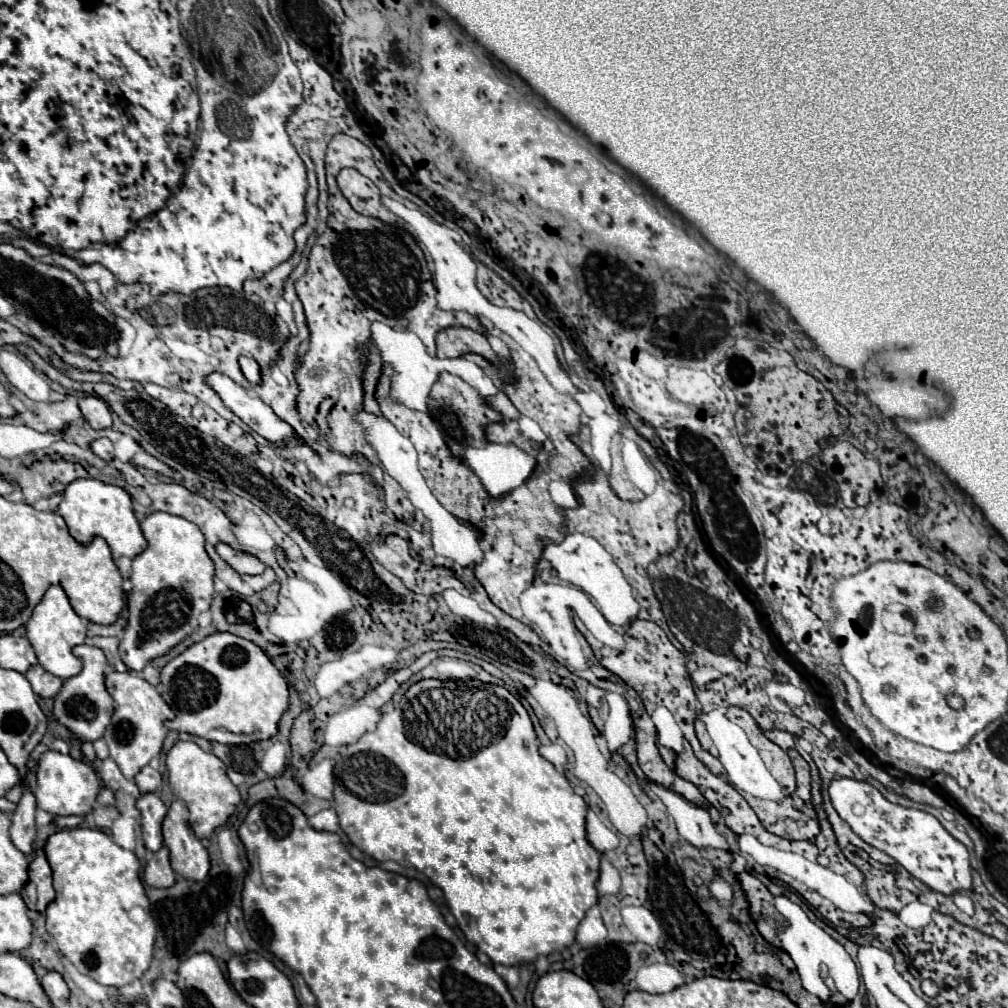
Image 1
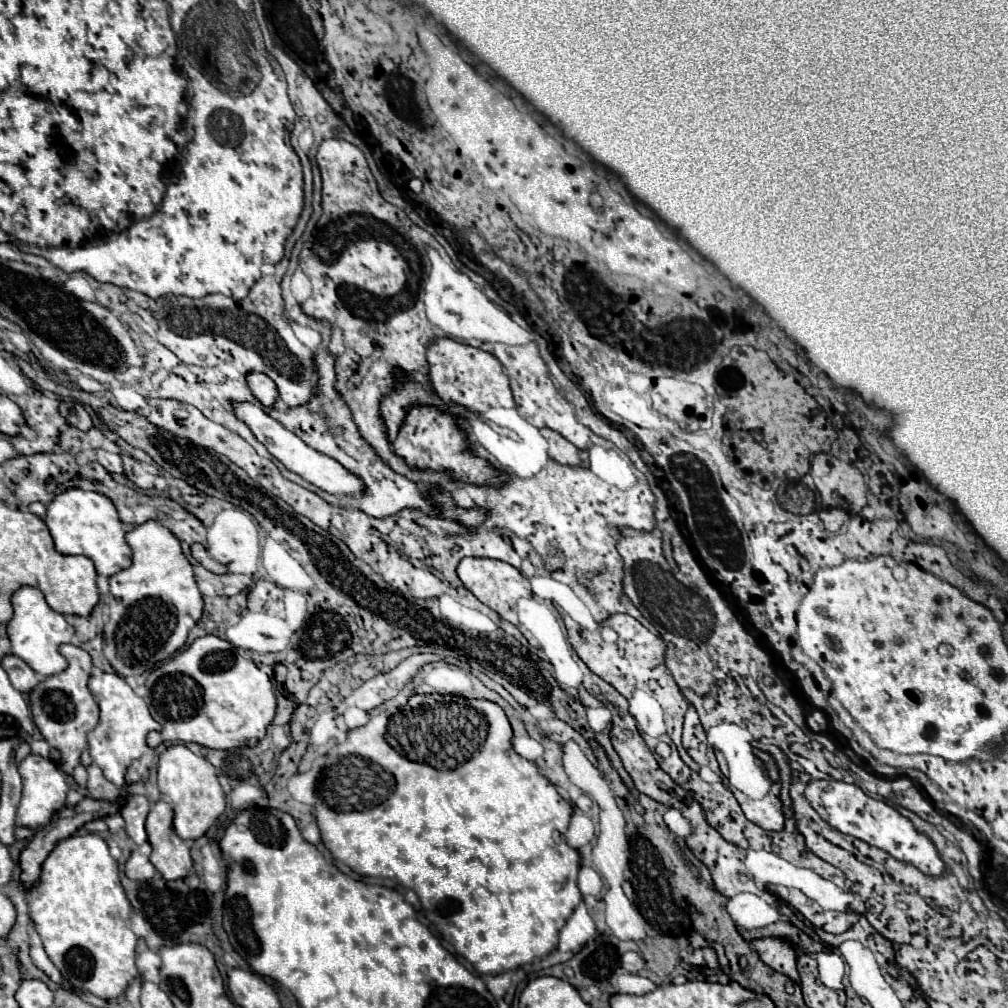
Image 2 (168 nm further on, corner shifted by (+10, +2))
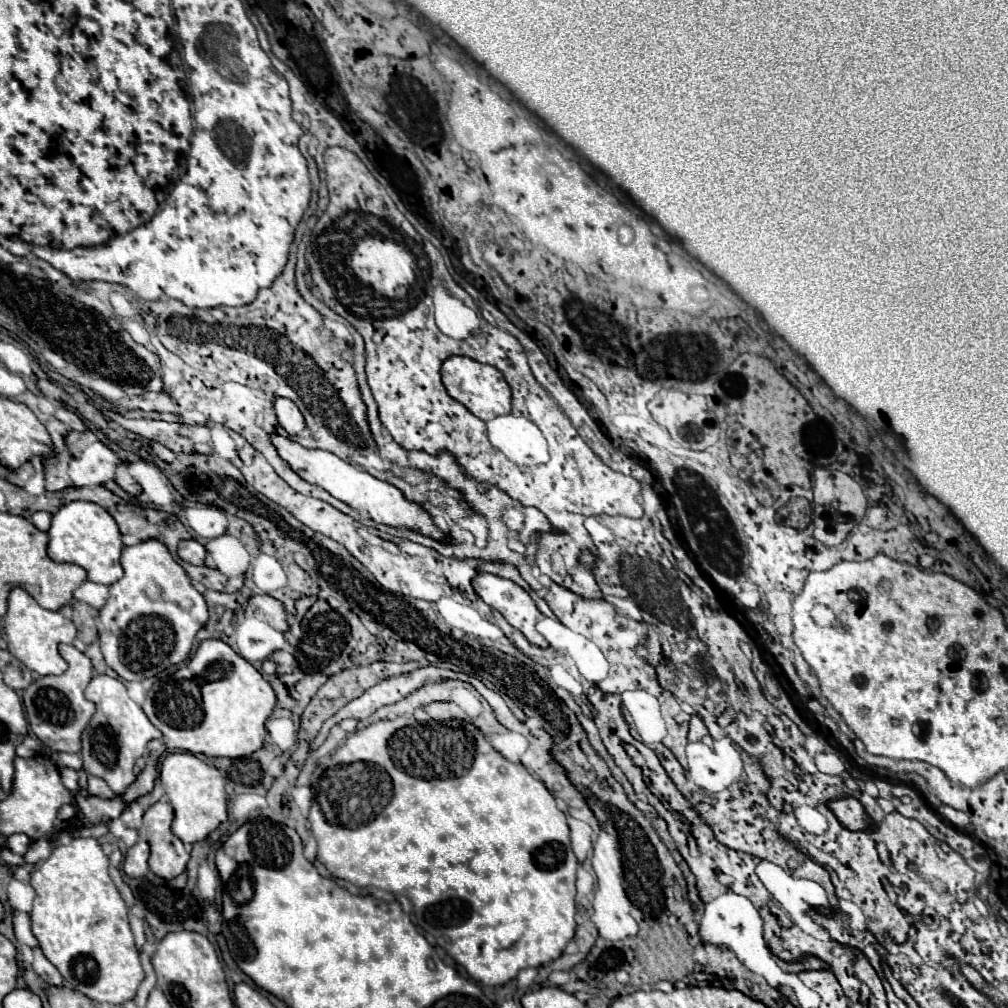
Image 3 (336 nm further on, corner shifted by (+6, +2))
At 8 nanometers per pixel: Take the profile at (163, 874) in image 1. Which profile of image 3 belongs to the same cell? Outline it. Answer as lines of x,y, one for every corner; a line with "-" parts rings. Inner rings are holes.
144,840
130,846
124,858
124,872
132,878
144,876
148,872
148,854
150,854
150,846

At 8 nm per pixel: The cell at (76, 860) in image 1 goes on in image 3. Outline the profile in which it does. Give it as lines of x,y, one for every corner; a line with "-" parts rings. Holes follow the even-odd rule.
72,838
68,844
60,844
52,850
50,858
42,862
40,868
36,868
32,874
30,874
30,886
34,888
36,896
34,896
34,906
32,906
32,912
30,912
30,920
32,920
32,932
44,952
44,956
58,968
58,972
62,974
62,978
66,980
66,984
82,994
86,994
88,998
92,998
94,1002
110,1002
110,1004
124,1004
128,1000
132,1000
136,996
136,990
138,990
138,984
144,980
144,970
140,966
140,960
138,960
138,950
136,950
136,944
134,944
134,936
132,936
132,930
130,930
130,924
128,924
128,908
124,904
124,900
120,898
114,882
110,880
110,874
108,874
108,856
102,852
98,840
94,838

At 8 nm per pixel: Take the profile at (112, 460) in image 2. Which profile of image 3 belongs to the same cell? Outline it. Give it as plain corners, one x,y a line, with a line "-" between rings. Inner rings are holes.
124,462
116,468
116,484
118,484
124,492
128,492
128,494
132,494
132,496
140,496
140,494
142,494
140,484
136,484
136,480
128,474
128,466
126,466

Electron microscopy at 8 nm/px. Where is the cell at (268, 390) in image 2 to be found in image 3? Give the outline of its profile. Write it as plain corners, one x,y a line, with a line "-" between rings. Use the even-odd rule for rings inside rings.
276,400
274,404
274,410
276,410
276,416
278,416
278,422
280,426
294,438
294,436
300,436
306,428
306,422
304,422
304,416
300,414
298,406
292,402
292,400

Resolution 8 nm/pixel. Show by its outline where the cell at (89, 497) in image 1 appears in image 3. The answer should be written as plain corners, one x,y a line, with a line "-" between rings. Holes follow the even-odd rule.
90,502
64,504
52,516
48,538
50,538
48,556
54,562
78,564
80,568
86,570
86,576
90,582
110,586
122,578
122,566
120,566
120,552
124,548
122,534
118,532
114,518
102,506
90,504

